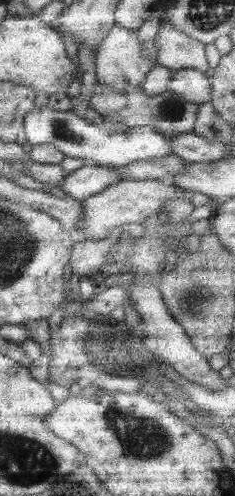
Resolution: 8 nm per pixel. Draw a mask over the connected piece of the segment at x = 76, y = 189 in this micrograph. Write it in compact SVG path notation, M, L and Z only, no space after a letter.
M84 164L78 170L66 173L60 187L66 196L82 202L120 181L119 172L113 167Z

